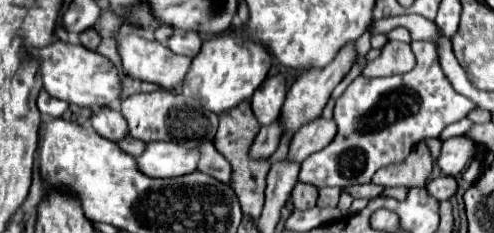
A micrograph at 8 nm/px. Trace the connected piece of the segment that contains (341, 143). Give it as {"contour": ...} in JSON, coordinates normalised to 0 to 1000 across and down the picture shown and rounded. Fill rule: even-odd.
{"contour":[[[832,180],[844,283],[832,309],[787,335],[719,335],[678,446],[686,567],[678,601],[613,687],[605,773],[654,798],[719,798],[751,781],[751,755],[796,695],[816,695],[832,635],[868,584],[889,584],[901,541],[941,506],[962,446],[917,386],[885,258],[877,180]]]}

